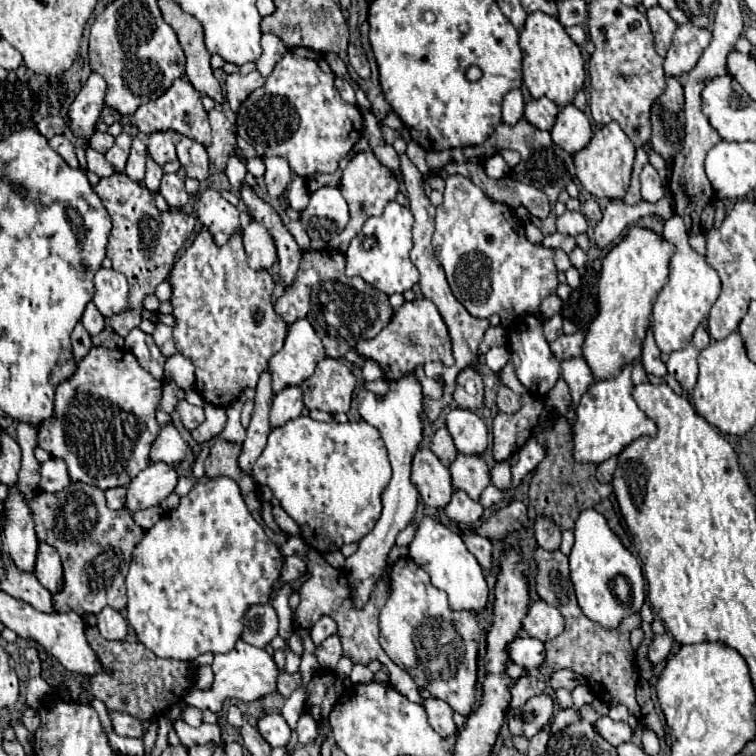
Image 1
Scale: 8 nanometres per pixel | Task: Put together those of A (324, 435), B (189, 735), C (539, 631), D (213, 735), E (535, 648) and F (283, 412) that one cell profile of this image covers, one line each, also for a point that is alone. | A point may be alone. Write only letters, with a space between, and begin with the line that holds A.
A
B D
C
E
F

